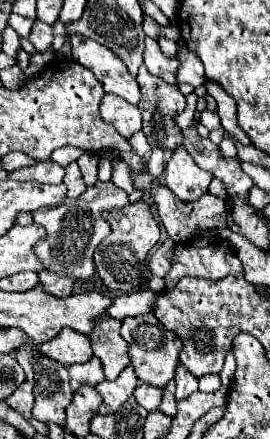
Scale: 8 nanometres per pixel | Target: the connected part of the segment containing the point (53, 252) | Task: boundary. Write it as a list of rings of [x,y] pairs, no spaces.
[[[98,181],[94,186],[87,187],[86,192],[77,199],[65,199],[57,207],[39,207],[37,211],[33,211],[33,221],[47,229],[47,239],[39,241],[37,245],[37,257],[43,261],[45,269],[67,273],[73,279],[89,279],[95,273],[93,253],[97,245],[111,233],[111,225],[103,217],[103,211],[123,209],[127,205],[129,199],[125,191],[121,191],[110,181]]]

